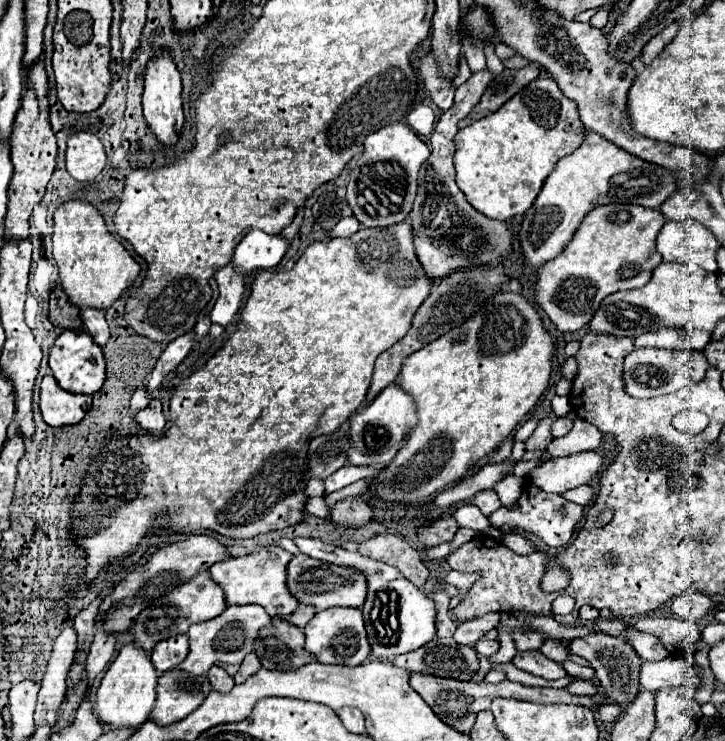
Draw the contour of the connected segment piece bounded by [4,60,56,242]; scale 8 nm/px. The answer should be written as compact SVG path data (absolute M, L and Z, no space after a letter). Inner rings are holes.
M42 60L30 70L30 76L26 76L22 108L18 110L18 120L14 122L14 136L10 138L10 158L14 172L8 186L8 214L4 220L6 226L4 242L28 238L28 218L34 206L42 200L46 184L56 166L56 138L48 120L48 80Z

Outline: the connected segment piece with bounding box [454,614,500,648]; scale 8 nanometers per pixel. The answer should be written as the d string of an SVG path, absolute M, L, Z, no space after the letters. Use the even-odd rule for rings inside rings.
M486 614L482 618L474 618L470 622L460 622L456 632L454 632L454 640L460 644L460 646L470 646L474 648L476 642L484 636L484 632L496 628L500 616L498 614Z

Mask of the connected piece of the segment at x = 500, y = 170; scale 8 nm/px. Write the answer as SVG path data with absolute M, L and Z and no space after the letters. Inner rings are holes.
M536 78L494 114L454 136L456 182L468 202L494 220L524 214L536 200L556 162L582 144L576 104L550 78Z

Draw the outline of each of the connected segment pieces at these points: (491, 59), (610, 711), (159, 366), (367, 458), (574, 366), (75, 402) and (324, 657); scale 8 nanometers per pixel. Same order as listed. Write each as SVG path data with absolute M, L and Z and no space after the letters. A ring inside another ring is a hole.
M486 44L484 52L486 52L486 62L488 62L490 70L492 70L492 72L496 72L496 74L500 74L500 70L504 68L504 64L502 64L502 62L500 62L500 58L494 54L494 48L492 48L492 44Z
M602 704L600 710L598 710L598 716L602 722L614 722L618 716L620 716L620 706L616 704Z
M188 332L186 336L180 336L180 338L172 340L172 342L166 346L166 350L162 352L162 356L158 358L154 370L152 370L150 376L148 376L148 382L146 382L146 392L148 392L148 394L154 394L154 390L162 384L164 376L166 376L168 372L172 372L172 370L188 356L188 352L190 352L190 348L192 348L192 340L194 340L194 332Z
M396 384L386 386L368 406L360 406L350 416L350 428L348 428L348 464L352 466L374 466L374 464L386 464L394 458L398 448L404 444L404 436L414 428L416 424L416 408L414 400L408 392L402 392Z
M575 357L566 358L566 361L562 364L561 373L566 379L573 381L577 375L578 364Z
M44 376L40 386L40 410L44 422L54 428L78 424L92 406L92 396L72 394L58 386L54 376Z
M326 608L310 620L310 624L304 628L304 634L306 634L304 648L312 652L318 658L318 662L324 662L324 664L358 666L370 654L370 644L366 640L360 608Z

